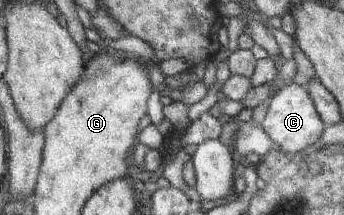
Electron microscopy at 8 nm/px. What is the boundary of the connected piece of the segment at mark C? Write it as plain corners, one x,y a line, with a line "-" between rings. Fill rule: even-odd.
293,81
285,83
270,99
268,111
261,126
279,149
295,156
301,155
304,148
317,141
326,127
311,94

